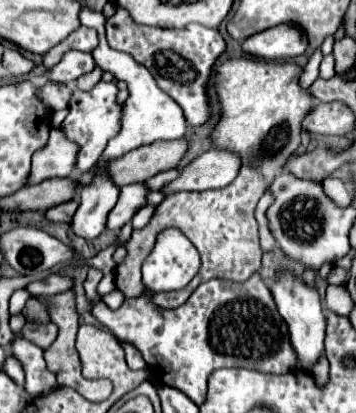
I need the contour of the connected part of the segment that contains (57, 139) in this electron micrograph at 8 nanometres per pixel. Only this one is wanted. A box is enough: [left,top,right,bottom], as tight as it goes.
[29,128,79,184]

